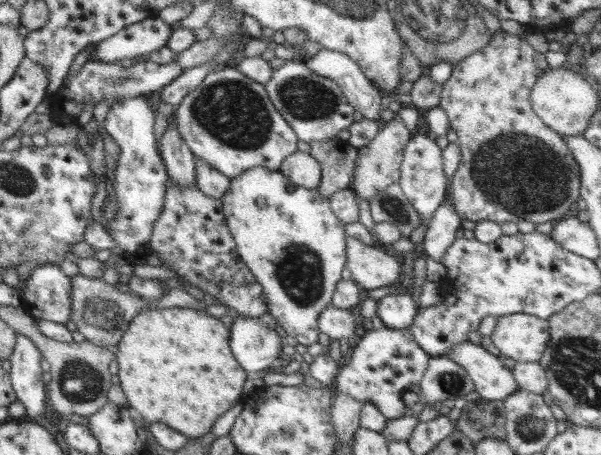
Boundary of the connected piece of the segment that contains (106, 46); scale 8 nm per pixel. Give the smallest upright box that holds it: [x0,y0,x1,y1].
[89,16,172,62]

